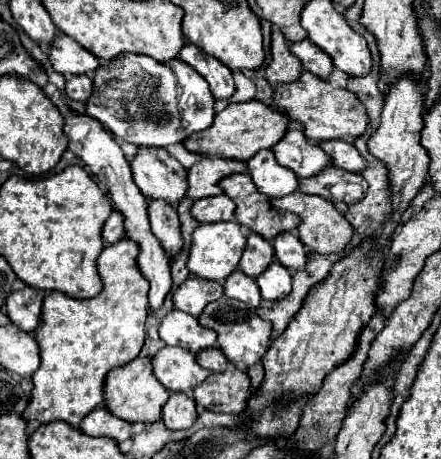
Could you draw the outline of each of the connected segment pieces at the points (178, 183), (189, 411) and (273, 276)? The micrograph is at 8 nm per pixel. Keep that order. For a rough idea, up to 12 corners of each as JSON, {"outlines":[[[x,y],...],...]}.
{"outlines":[[[141,147],[129,165],[147,199],[177,205],[187,169],[165,149]],[[171,393],[161,419],[167,429],[189,429],[197,419],[193,397]],[[281,265],[267,267],[257,285],[261,297],[277,301],[291,293],[291,273]]]}

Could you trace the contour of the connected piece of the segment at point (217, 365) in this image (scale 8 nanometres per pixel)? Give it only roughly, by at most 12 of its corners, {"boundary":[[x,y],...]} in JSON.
{"boundary":[[219,349],[197,353],[211,377],[193,389],[201,409],[239,415],[253,395],[247,373]]}

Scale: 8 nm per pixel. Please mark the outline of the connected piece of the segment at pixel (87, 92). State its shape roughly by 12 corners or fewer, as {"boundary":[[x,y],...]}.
{"boundary":[[69,77],[65,83],[67,97],[89,101],[93,93],[91,77]]}

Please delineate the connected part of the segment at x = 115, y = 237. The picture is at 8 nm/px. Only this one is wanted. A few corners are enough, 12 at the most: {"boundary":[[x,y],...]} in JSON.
{"boundary":[[117,209],[103,225],[103,241],[125,235],[125,217]]}

